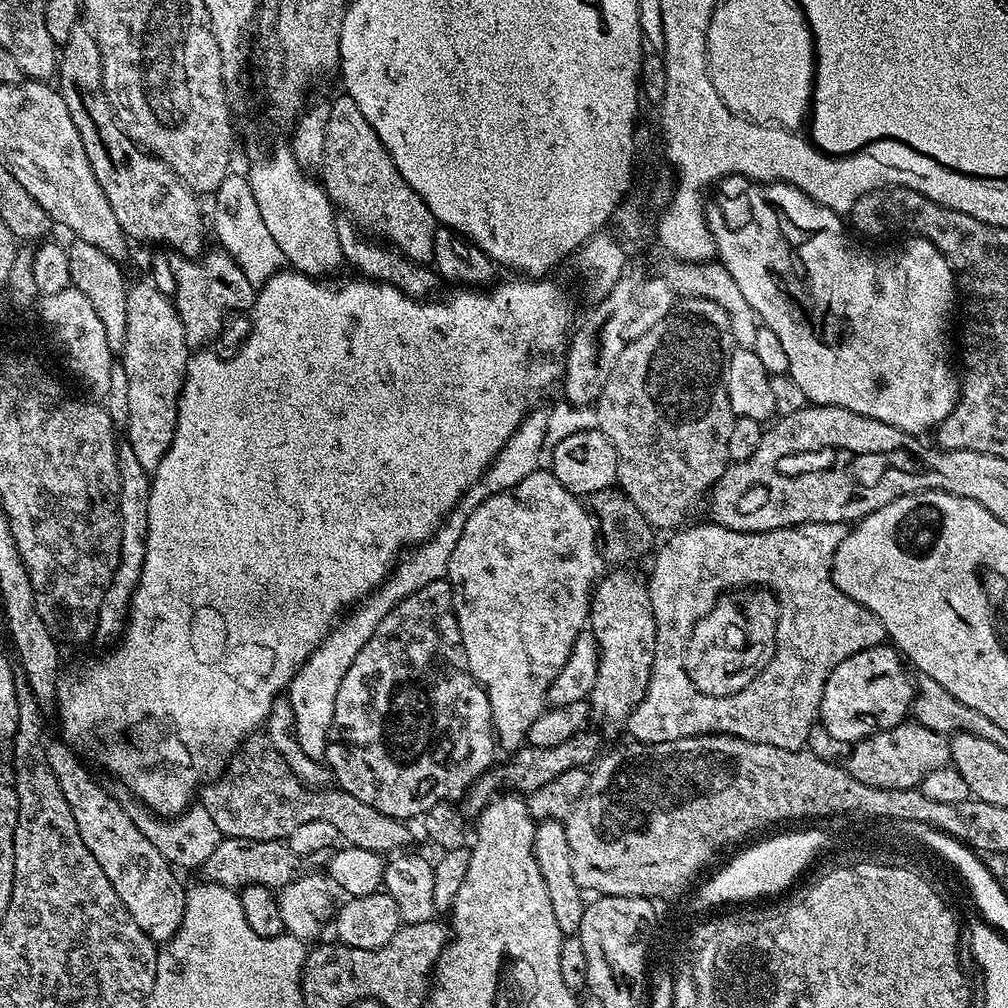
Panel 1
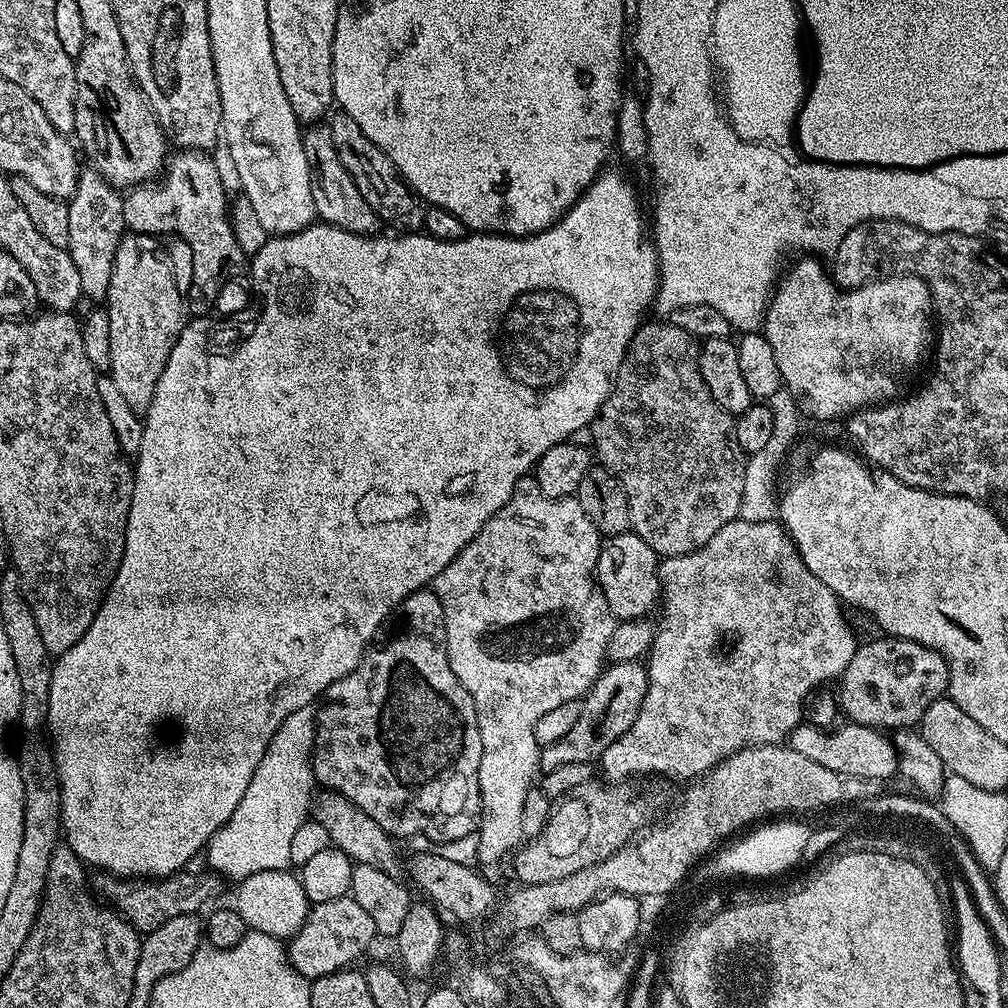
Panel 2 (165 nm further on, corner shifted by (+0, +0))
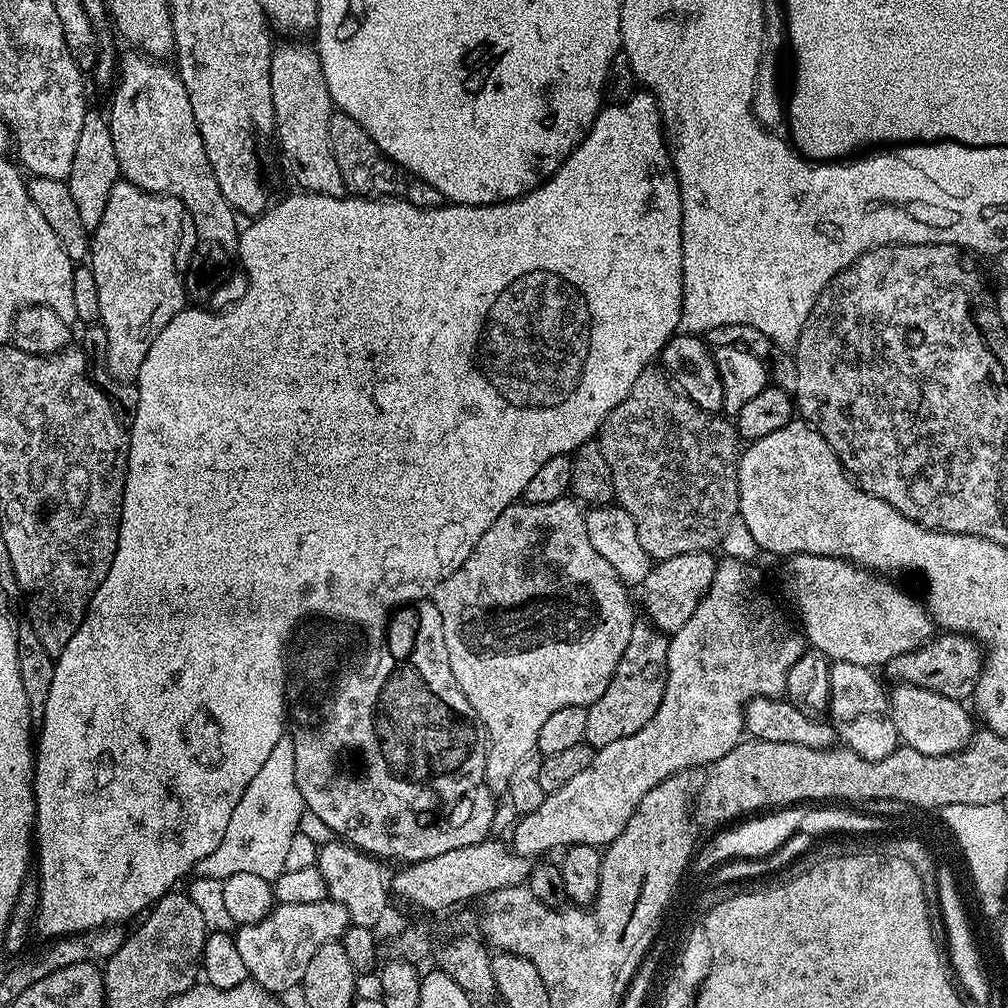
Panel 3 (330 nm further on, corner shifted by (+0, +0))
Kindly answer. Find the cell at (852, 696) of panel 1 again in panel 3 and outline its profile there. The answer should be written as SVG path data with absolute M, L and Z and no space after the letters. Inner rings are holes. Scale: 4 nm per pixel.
M948 632L940 635L921 648L898 654L898 658L890 658L890 662L883 665L882 672L896 684L913 684L934 690L951 700L967 701L967 696L969 699L976 691L980 670L984 666L981 645L967 634Z

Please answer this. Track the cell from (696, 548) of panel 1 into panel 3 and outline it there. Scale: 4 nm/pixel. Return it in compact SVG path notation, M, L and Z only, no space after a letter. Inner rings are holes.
M731 558L721 559L717 563L714 582L710 582L710 590L706 590L702 602L698 602L698 610L690 614L682 630L671 633L666 690L654 718L650 718L650 722L646 722L638 734L630 738L618 738L618 742L610 742L610 746L599 749L594 762L590 762L582 774L570 778L562 790L547 793L536 812L520 816L510 839L511 851L517 856L535 858L551 848L563 850L573 844L611 844L614 838L618 838L618 834L622 834L638 802L642 802L642 798L654 790L658 782L687 773L687 768L695 764L710 765L734 750L734 746L745 735L745 704L759 696L780 698L787 693L788 671L794 662L798 662L798 658L802 658L806 651L806 640L797 629L797 633L792 629L791 622L764 593L756 566L752 562Z

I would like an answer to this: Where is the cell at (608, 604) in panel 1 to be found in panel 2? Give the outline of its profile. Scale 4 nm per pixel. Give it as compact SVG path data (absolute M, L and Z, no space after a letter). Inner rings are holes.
M631 530L607 537L601 543L598 562L596 563L596 581L602 594L615 614L617 621L642 620L649 615L652 607L657 607L661 599L660 560L656 552L642 542L637 532Z

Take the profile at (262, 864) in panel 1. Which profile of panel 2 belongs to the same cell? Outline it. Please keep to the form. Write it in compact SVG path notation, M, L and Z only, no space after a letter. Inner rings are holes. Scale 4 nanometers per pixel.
M181 870L149 882L140 882L137 883L140 884L138 886L134 886L135 883L130 880L112 880L108 886L113 900L111 903L142 934L153 932L170 918L188 913L197 915L206 902L217 896L222 882L212 872L196 875L188 871L190 870Z

